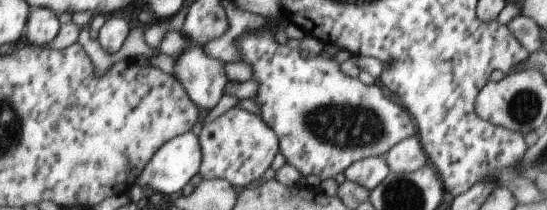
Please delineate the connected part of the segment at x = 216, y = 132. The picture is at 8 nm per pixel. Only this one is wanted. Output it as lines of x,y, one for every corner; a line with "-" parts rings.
232,107
210,122
201,123
198,135
201,142
202,160
197,181
223,179
232,187
247,186
259,178
277,154
277,138
273,130
263,124
257,115
249,114
239,107

